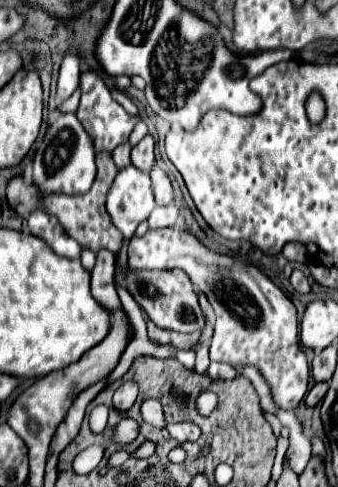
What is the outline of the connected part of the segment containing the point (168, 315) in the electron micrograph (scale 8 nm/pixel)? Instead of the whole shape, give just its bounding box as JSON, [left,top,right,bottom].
[115,266,205,334]

